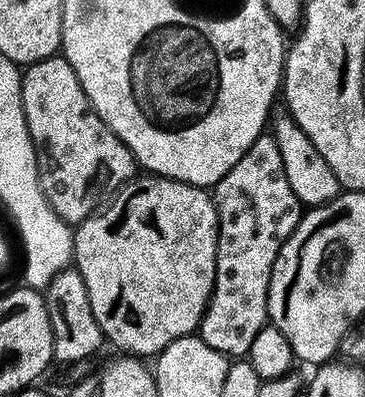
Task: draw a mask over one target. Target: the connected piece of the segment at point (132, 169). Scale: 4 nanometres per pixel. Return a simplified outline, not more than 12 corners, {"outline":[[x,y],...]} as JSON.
{"outline":[[62,54],[21,102],[49,206],[74,226],[136,175]]}

